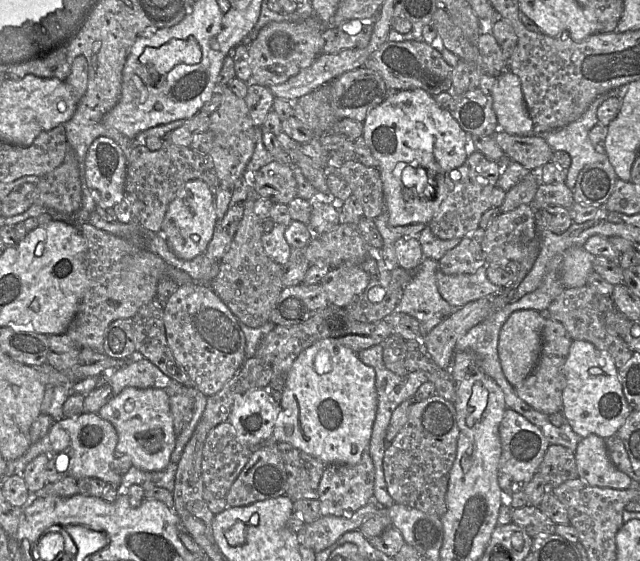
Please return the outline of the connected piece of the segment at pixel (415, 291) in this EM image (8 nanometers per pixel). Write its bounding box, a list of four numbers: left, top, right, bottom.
[395,258,457,336]

